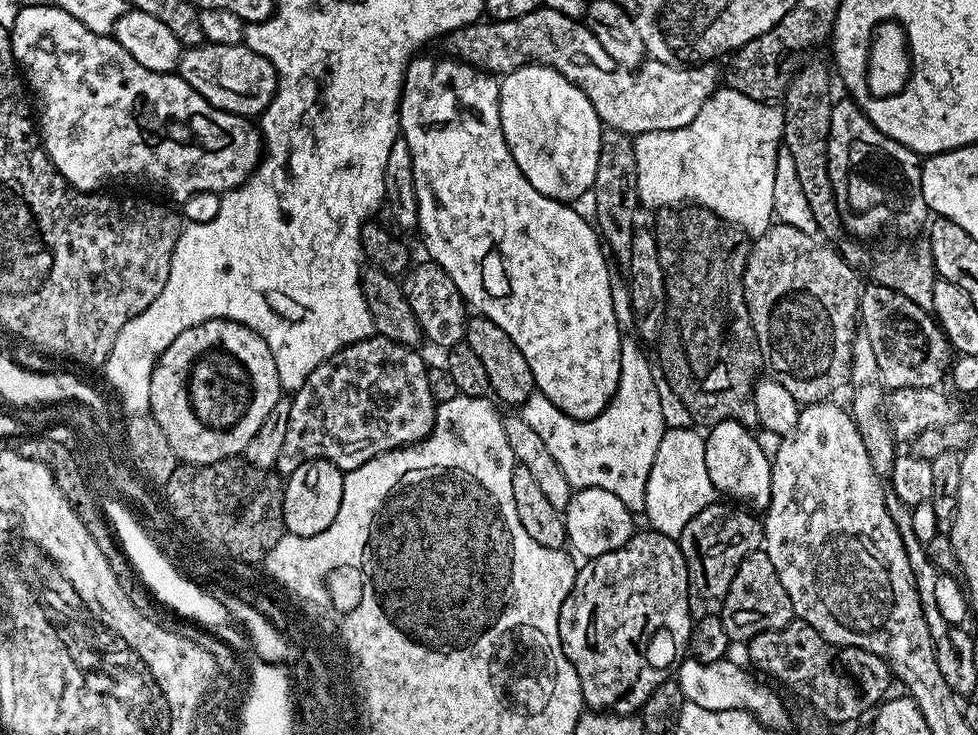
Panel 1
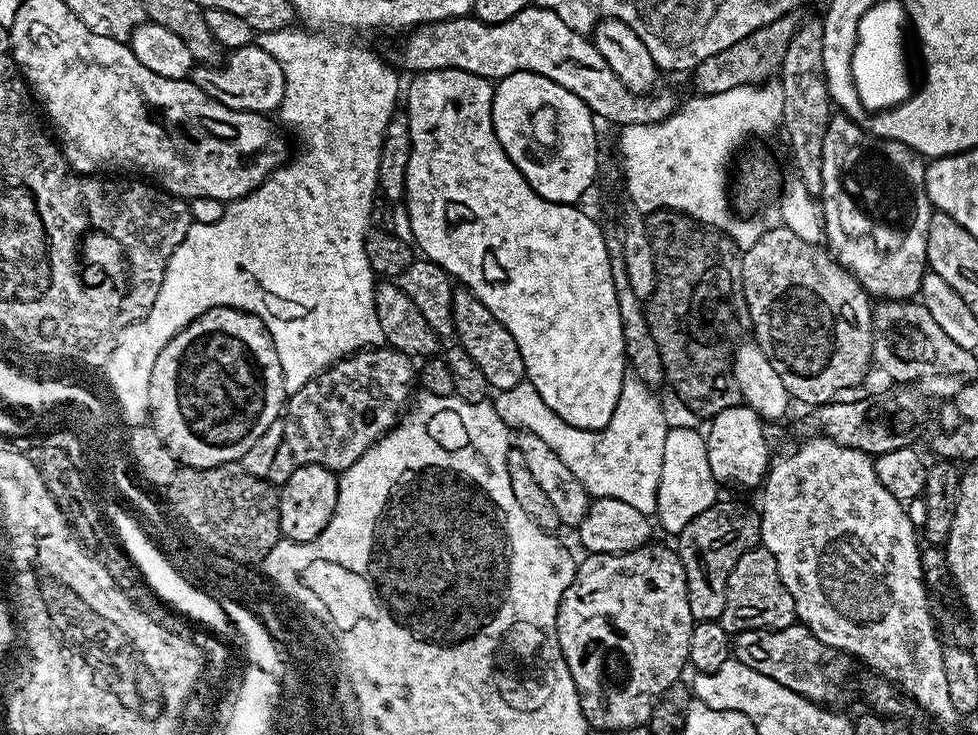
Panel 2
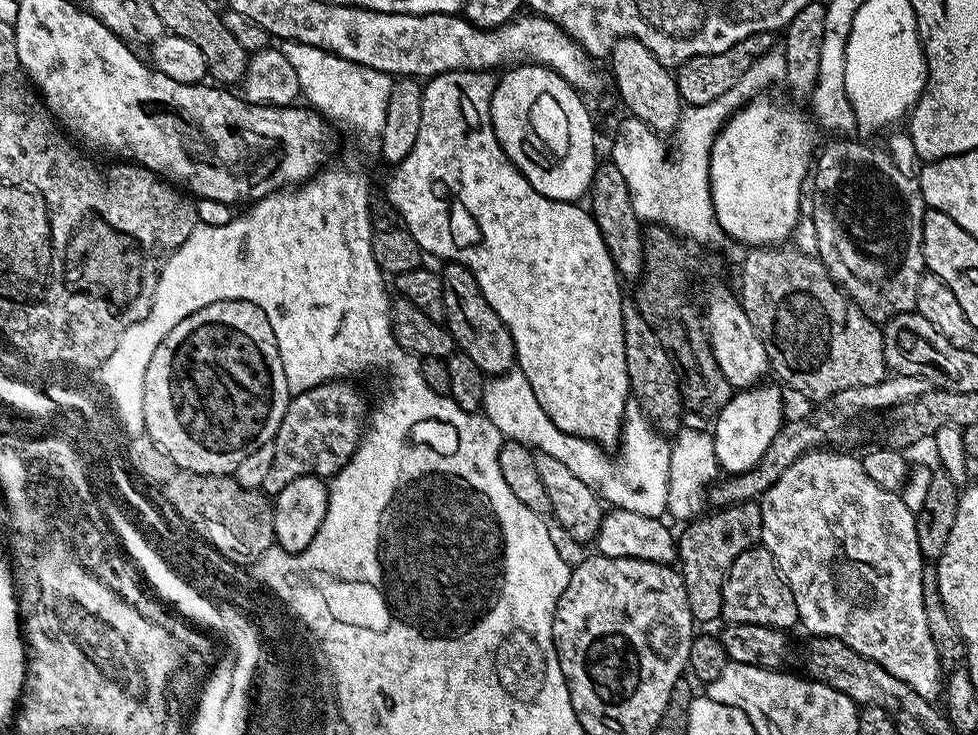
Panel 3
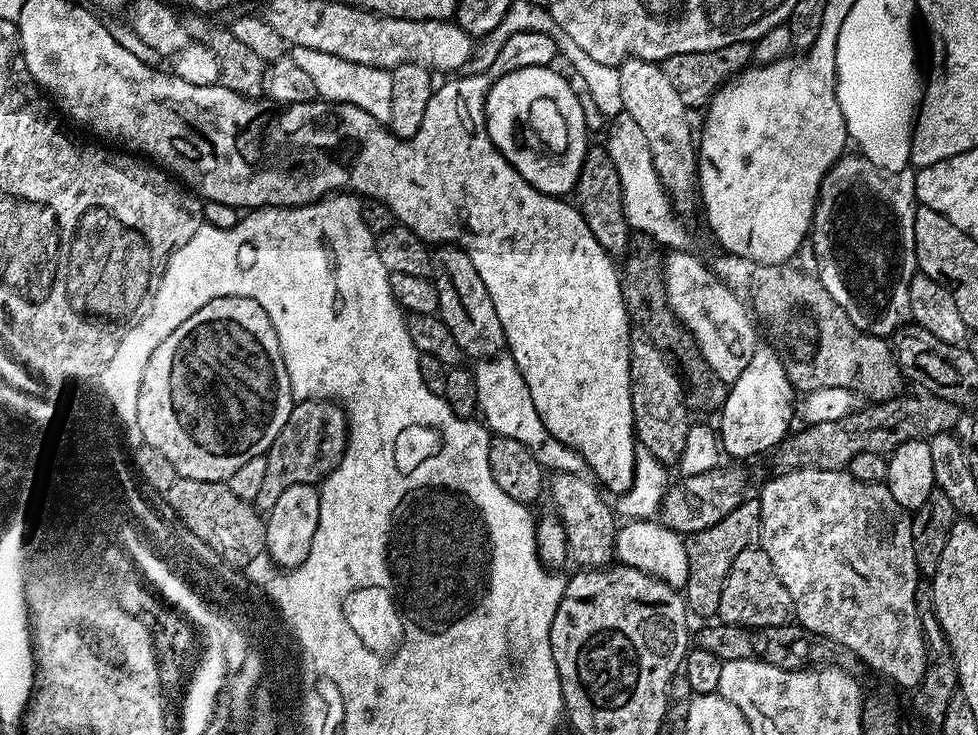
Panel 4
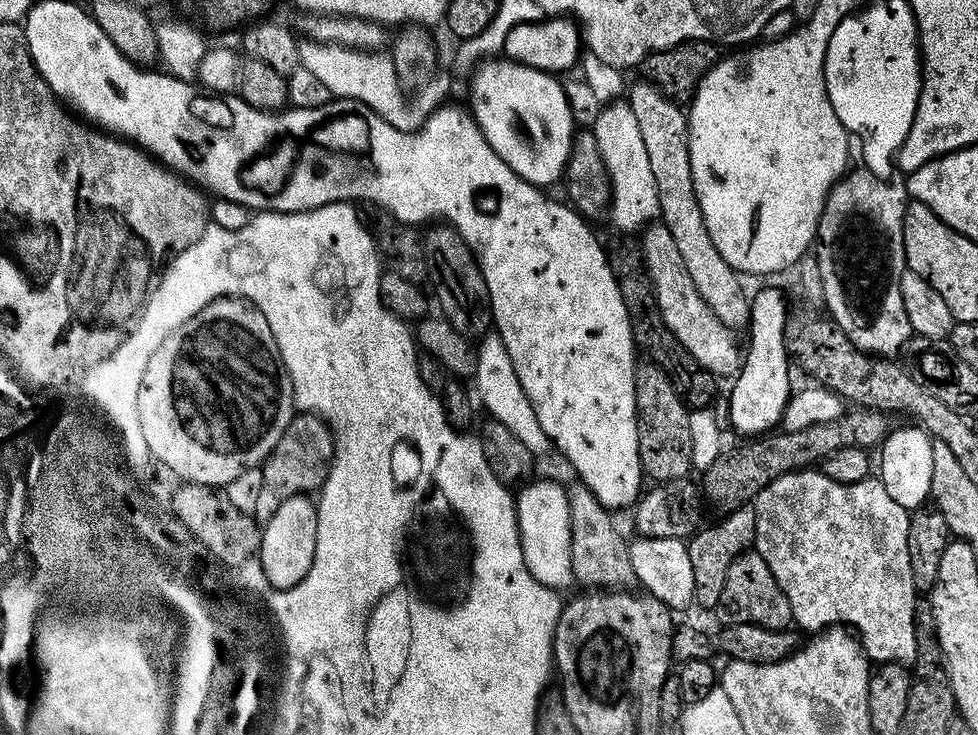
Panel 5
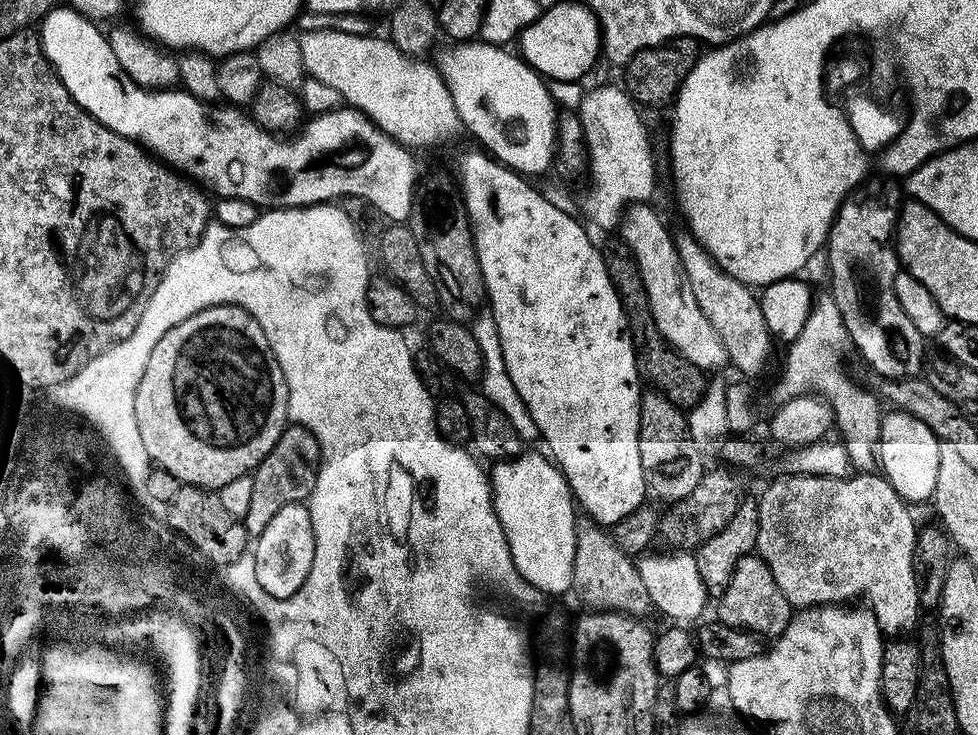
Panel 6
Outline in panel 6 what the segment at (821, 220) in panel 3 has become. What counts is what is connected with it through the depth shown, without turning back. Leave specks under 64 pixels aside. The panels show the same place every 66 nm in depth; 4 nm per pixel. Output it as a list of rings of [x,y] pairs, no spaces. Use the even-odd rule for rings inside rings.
[[[861,186],[855,192],[851,192],[849,196],[840,204],[840,209],[836,211],[836,217],[832,219],[832,224],[828,227],[828,238],[826,241],[826,253],[828,252],[828,280],[830,291],[834,302],[838,302],[838,311],[842,313],[842,322],[846,322],[846,330],[848,338],[853,349],[860,351],[860,356],[877,372],[878,375],[884,376],[885,381],[890,380],[906,380],[916,378],[921,375],[926,359],[926,351],[924,352],[925,337],[920,335],[920,331],[914,326],[914,322],[910,322],[910,318],[906,318],[906,310],[902,310],[902,306],[898,306],[898,294],[894,294],[894,278],[902,269],[900,267],[900,257],[896,254],[896,218],[902,203],[902,192],[896,188],[868,188],[869,186]]]

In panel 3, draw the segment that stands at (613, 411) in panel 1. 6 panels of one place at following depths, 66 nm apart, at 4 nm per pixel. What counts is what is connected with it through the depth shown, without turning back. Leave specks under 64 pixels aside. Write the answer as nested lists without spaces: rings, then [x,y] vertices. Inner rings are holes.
[[[518,370],[485,379],[482,414],[498,426],[504,440],[524,444],[539,454],[550,454],[550,458],[570,466],[573,474],[581,482],[586,482],[590,490],[597,492],[605,505],[657,518],[667,513],[672,445],[667,435],[657,431],[639,404],[629,402],[624,408],[624,429],[620,432],[617,456],[613,460],[594,441],[558,430],[558,426],[546,418],[546,410],[542,410],[538,398],[534,398],[534,390],[530,390],[526,374]]]

